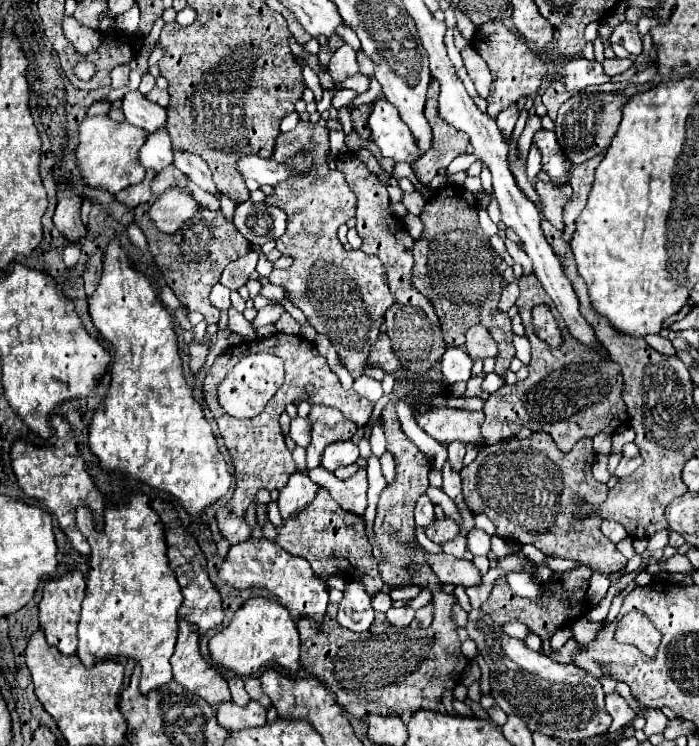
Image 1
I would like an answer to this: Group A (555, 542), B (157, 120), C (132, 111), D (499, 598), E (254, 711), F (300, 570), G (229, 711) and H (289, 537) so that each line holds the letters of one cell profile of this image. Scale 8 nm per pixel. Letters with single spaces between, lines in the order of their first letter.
A
B C
D
E G
F
H

